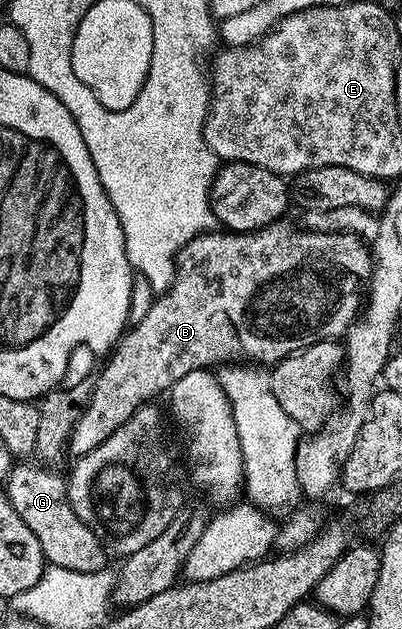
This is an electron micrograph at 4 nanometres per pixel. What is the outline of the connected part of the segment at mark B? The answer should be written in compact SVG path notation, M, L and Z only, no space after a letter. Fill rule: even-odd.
M281 219L272 225L255 229L249 233L209 231L190 239L190 243L186 243L186 247L182 247L180 254L176 256L176 277L173 279L171 287L159 294L155 298L156 302L145 311L144 318L136 326L133 324L121 336L111 350L104 370L95 374L96 382L93 394L90 395L89 405L81 413L72 437L68 440L69 454L73 458L85 457L87 453L94 451L94 447L106 443L106 439L110 439L110 435L114 435L114 431L118 431L118 427L122 427L122 423L126 423L126 419L130 419L130 415L134 415L134 411L138 411L143 405L155 402L159 393L167 394L172 385L178 383L178 379L182 379L182 375L190 375L190 371L220 367L225 363L251 363L257 367L271 367L277 361L289 357L291 353L298 353L301 349L310 347L314 343L343 338L353 321L357 320L362 309L362 302L366 297L366 282L371 278L373 262L369 246L354 233L323 233L317 229L299 228L295 229L288 219Z

